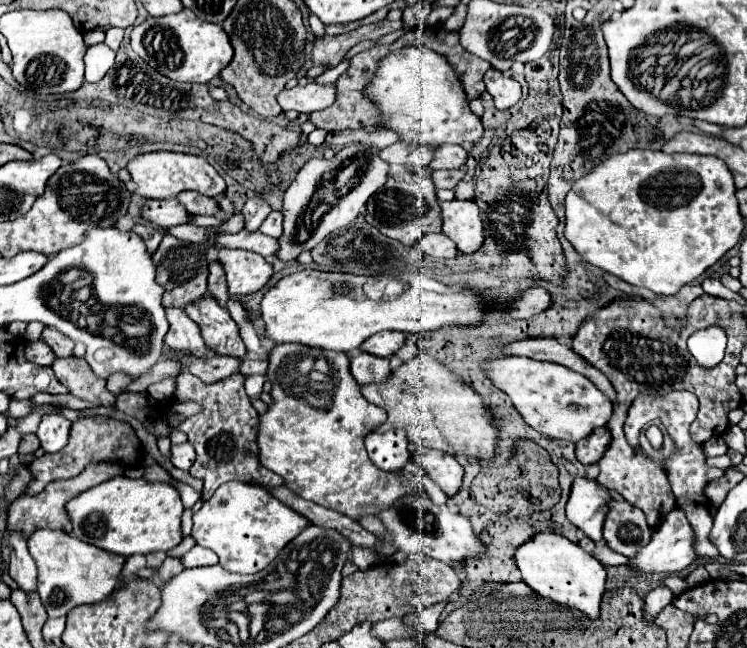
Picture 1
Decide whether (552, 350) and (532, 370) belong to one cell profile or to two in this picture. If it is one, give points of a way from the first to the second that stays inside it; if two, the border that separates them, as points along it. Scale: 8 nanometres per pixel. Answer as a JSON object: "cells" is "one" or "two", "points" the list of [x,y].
{"cells":"two","points":[[507,355],[530,357],[537,361],[565,365],[565,367],[570,367],[573,371],[590,379],[593,385],[595,385]]}

